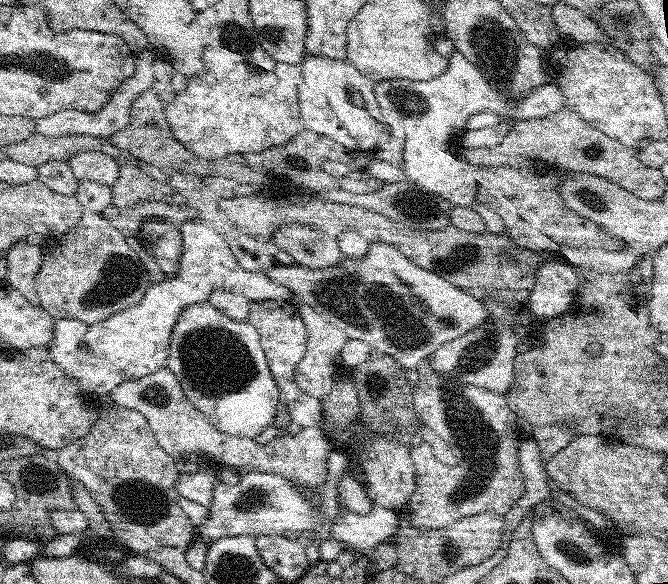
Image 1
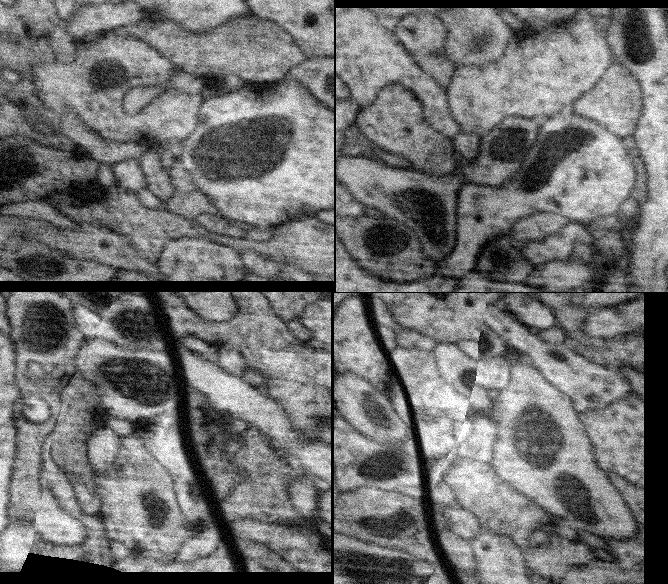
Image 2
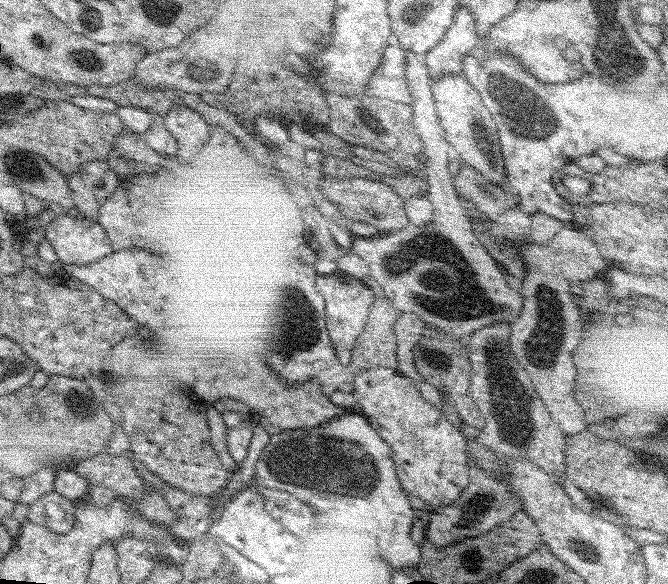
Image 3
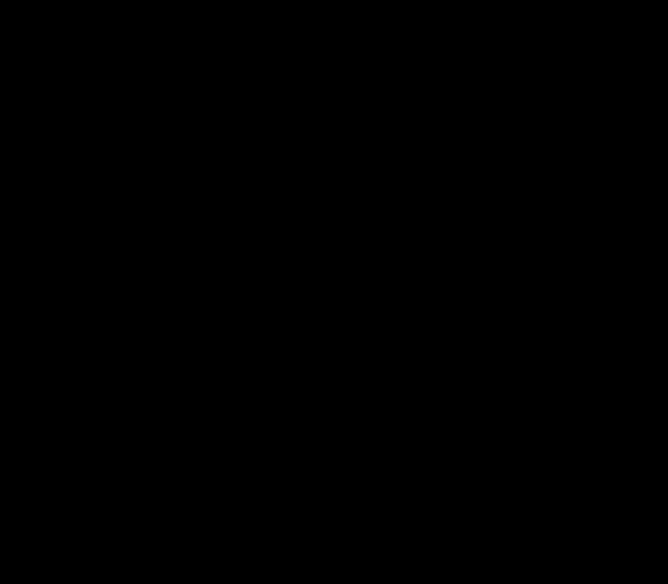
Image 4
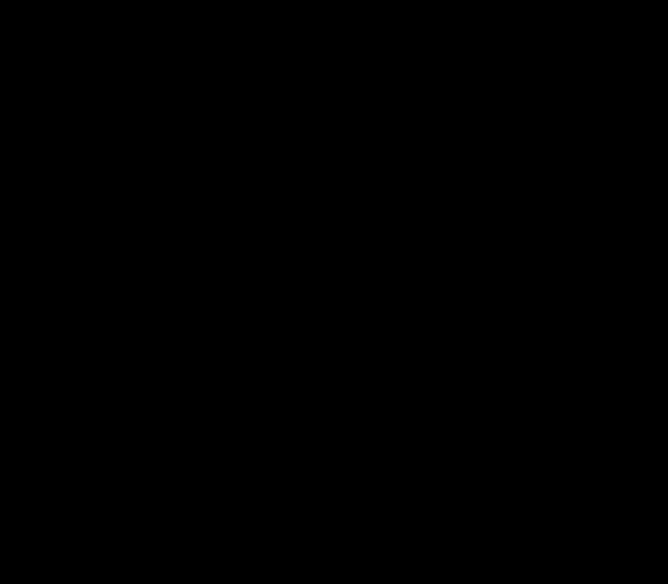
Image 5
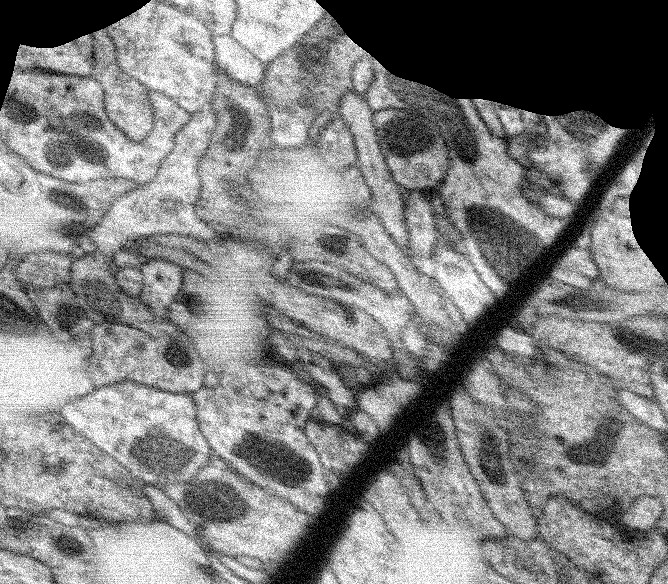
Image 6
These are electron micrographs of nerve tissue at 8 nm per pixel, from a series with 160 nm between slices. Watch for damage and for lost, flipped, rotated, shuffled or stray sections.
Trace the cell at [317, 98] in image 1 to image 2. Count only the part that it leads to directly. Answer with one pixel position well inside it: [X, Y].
[360, 462]

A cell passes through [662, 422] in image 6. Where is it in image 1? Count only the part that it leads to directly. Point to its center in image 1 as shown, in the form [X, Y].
[550, 298]

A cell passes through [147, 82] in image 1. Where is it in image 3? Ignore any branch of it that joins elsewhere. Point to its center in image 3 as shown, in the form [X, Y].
[206, 63]

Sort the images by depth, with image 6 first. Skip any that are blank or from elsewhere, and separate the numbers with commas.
6, 3, 1, 2

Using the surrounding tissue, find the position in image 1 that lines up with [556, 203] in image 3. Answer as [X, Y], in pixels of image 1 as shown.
[478, 202]

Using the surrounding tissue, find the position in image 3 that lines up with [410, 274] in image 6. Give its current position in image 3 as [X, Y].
[425, 131]

